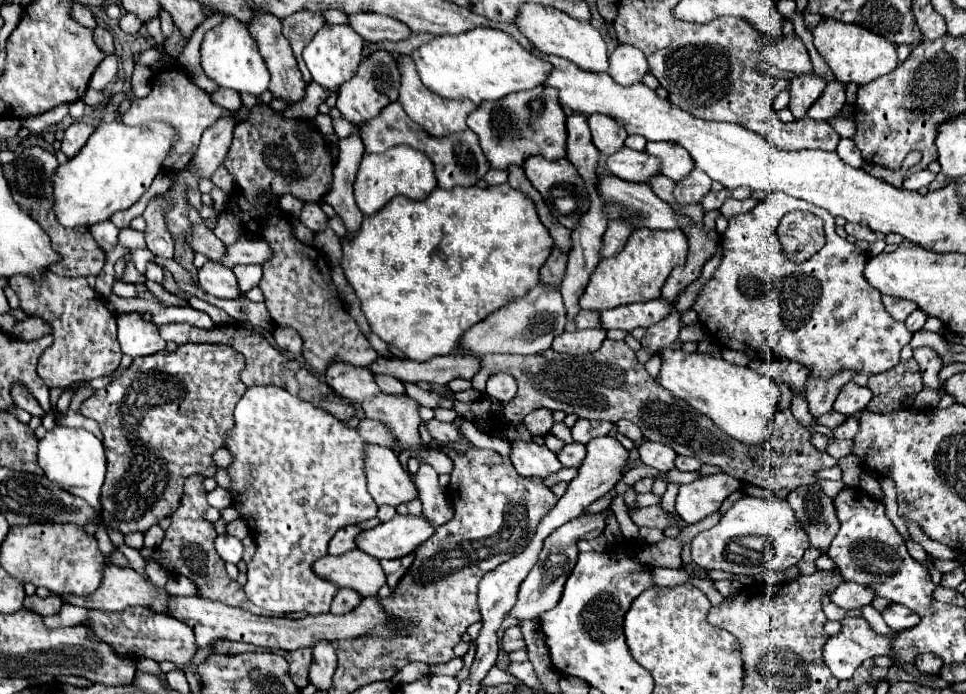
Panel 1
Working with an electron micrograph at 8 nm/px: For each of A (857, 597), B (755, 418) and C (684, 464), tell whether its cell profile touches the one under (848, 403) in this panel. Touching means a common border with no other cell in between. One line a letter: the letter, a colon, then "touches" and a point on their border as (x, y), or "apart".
A: apart
B: apart
C: apart

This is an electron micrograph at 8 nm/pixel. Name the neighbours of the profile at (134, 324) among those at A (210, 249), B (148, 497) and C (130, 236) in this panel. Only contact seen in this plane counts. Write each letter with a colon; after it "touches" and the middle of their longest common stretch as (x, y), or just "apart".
A: apart
B: touches (149, 354)
C: apart

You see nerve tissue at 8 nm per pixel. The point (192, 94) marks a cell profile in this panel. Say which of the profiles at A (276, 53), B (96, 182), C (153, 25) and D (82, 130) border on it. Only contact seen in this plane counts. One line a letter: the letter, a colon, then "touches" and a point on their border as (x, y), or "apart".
A: apart
B: touches (159, 121)
C: apart
D: apart

